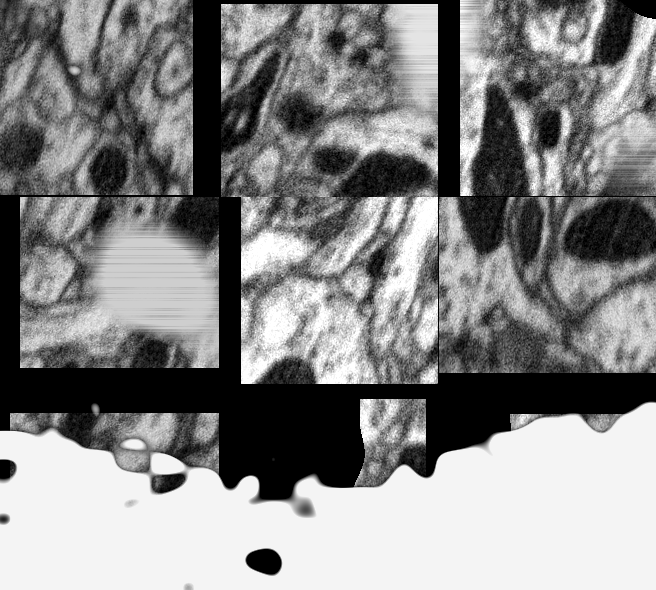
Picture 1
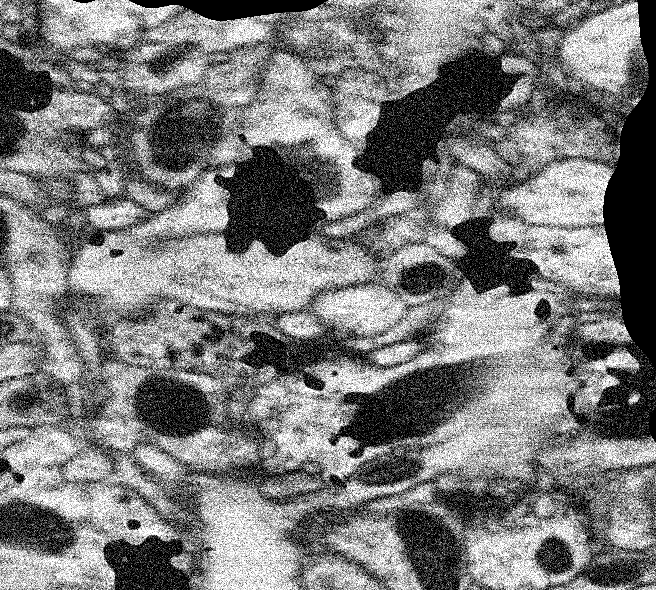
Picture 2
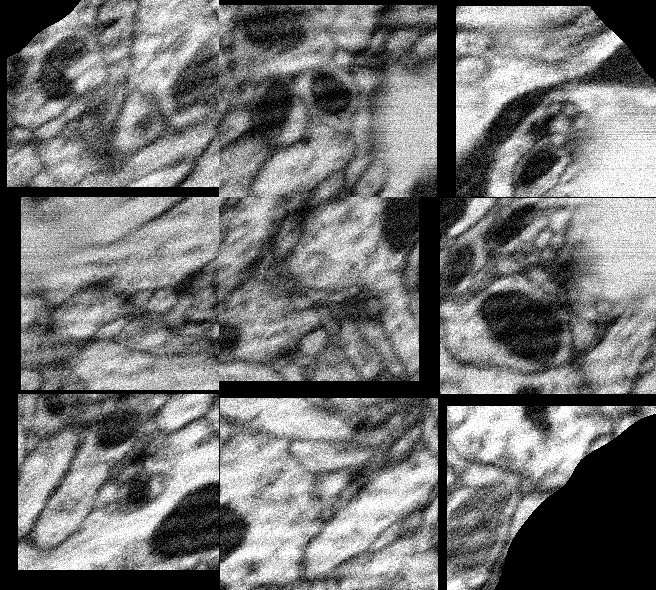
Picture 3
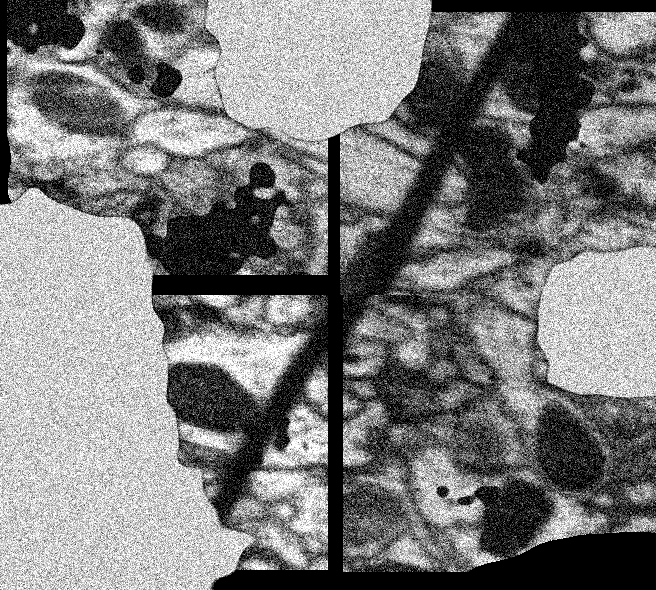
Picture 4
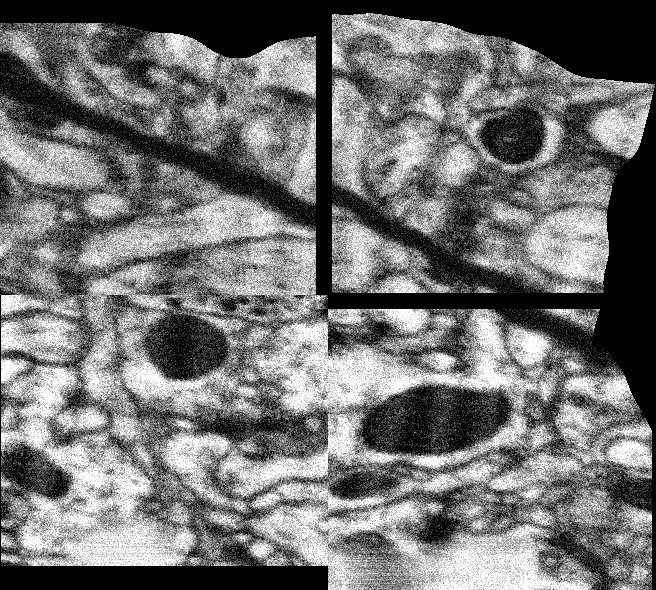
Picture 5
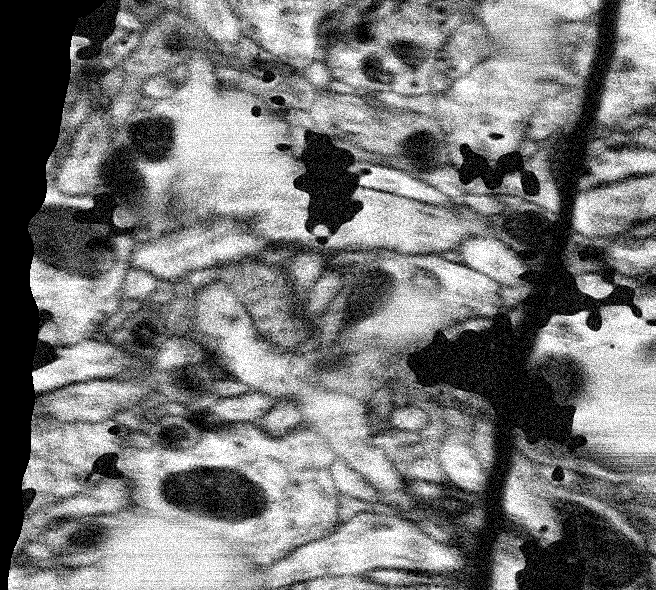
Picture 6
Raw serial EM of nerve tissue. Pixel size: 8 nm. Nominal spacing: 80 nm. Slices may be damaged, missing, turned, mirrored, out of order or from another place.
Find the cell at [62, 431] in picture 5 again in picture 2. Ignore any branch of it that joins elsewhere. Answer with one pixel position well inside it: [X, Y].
[91, 465]

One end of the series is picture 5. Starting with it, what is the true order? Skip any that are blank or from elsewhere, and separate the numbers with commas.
5, 2, 1, 3, 6, 4

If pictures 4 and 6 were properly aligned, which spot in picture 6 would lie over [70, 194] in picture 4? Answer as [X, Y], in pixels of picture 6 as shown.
[53, 326]

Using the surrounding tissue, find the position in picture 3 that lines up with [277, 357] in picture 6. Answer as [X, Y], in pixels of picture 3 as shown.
[184, 366]

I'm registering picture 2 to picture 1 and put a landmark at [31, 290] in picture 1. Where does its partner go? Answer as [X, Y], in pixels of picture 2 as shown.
[72, 266]

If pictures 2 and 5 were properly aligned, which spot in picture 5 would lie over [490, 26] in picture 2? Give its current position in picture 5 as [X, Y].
[545, 96]

